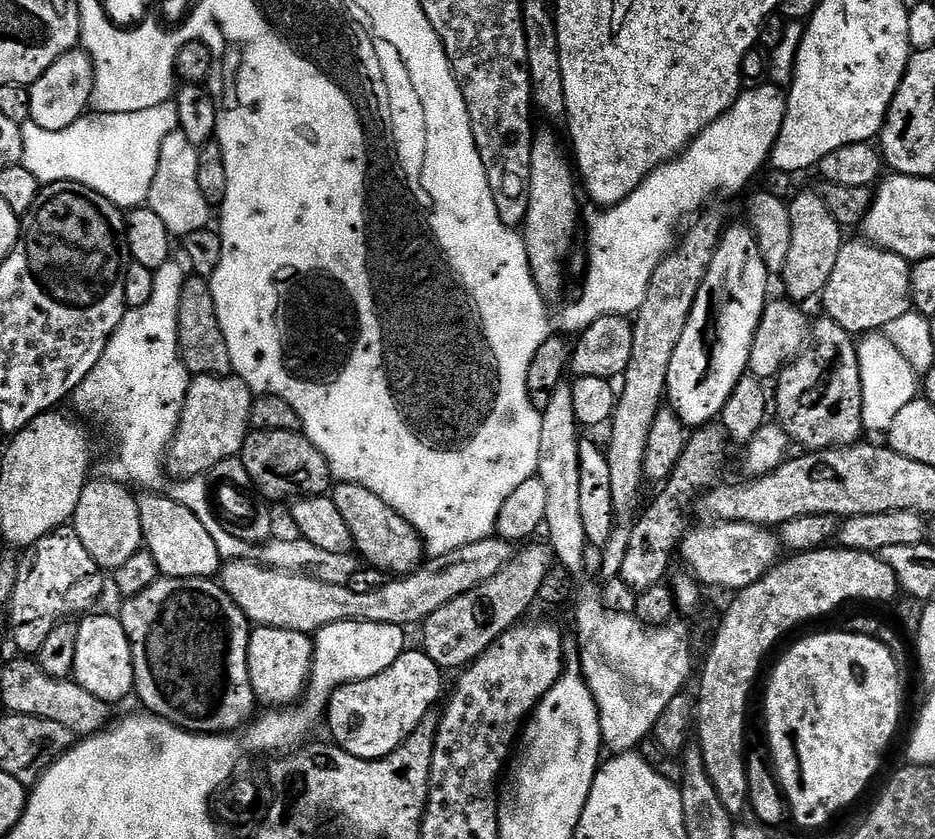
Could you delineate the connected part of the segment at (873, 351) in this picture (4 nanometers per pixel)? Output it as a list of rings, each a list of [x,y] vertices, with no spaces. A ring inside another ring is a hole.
[[[868,334],[857,343],[858,366],[862,378],[862,422],[864,432],[887,434],[901,410],[918,396],[918,374],[902,358],[894,342],[882,334]]]

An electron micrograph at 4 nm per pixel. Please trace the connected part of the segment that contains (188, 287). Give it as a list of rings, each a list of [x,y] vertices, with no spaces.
[[[189,275],[184,282],[180,309],[178,310],[178,346],[180,360],[193,377],[233,375],[230,350],[226,347],[226,334],[218,322],[212,301],[212,285],[203,276]]]

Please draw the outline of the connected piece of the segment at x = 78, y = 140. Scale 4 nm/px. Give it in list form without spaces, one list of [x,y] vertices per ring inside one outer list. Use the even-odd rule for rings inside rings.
[[[172,102],[134,114],[85,114],[61,132],[47,132],[28,122],[22,128],[22,167],[30,170],[41,185],[79,186],[97,197],[105,196],[123,210],[131,210],[147,201],[158,170],[162,142],[179,126],[178,110]]]

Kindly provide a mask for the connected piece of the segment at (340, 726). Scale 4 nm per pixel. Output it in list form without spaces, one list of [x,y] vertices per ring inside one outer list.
[[[405,650],[396,659],[394,666],[390,666],[382,674],[369,680],[345,684],[328,700],[326,725],[328,724],[333,738],[336,739],[333,741],[344,751],[363,760],[381,760],[384,756],[398,751],[419,724],[429,719],[431,712],[428,711],[439,702],[440,691],[444,688],[444,680],[440,676],[443,676],[442,670],[423,650],[416,650],[413,656],[411,651]]]

